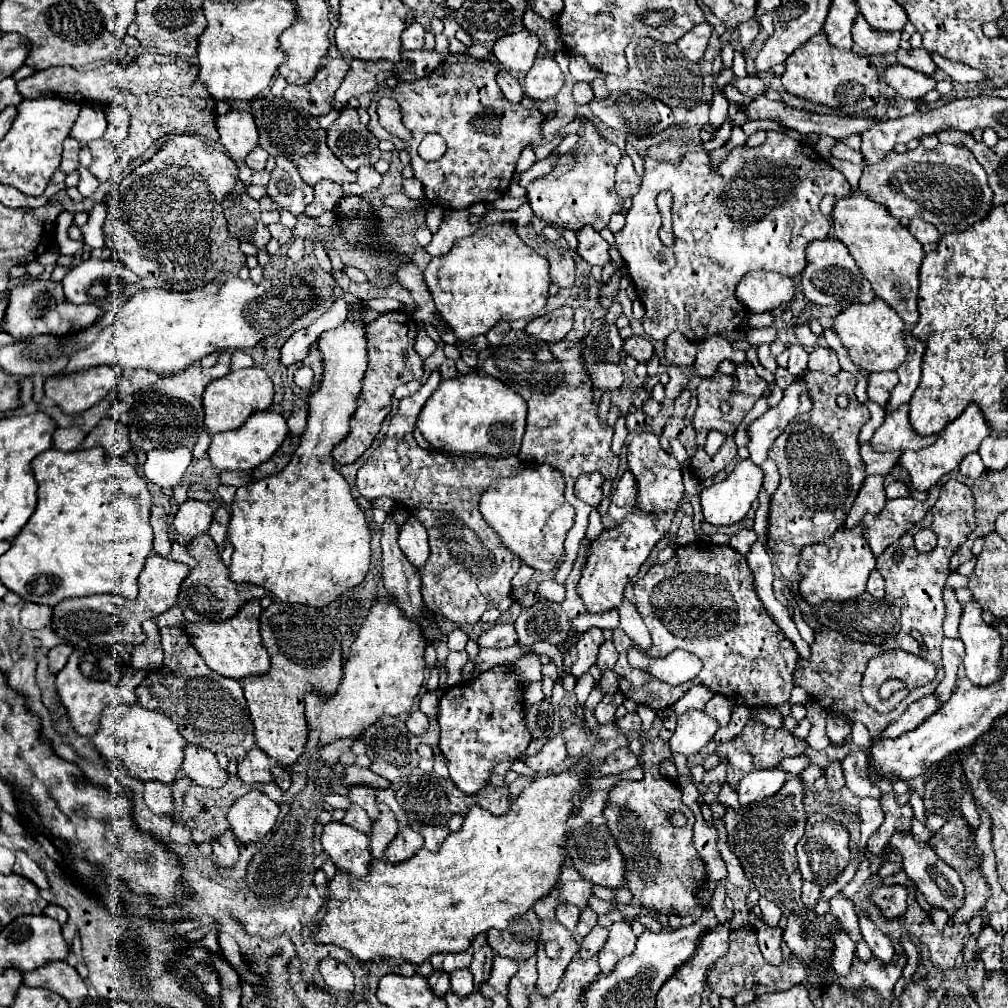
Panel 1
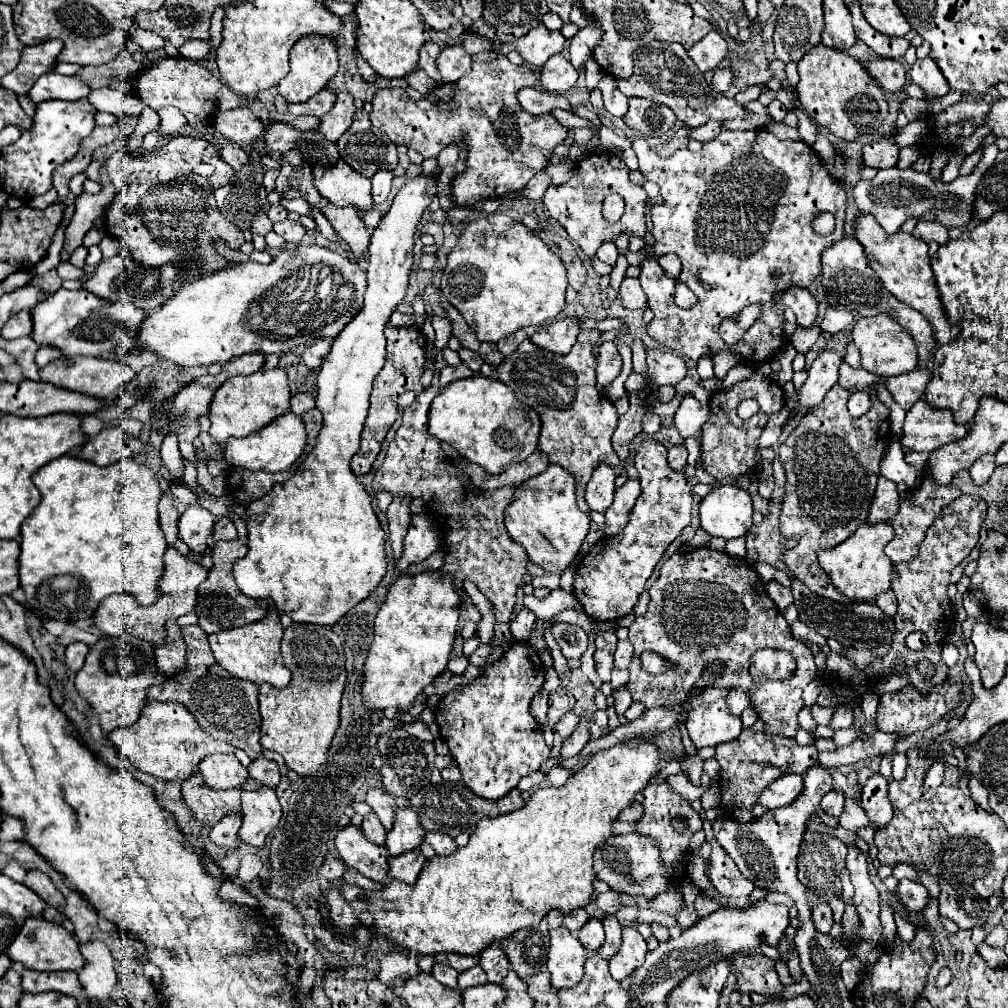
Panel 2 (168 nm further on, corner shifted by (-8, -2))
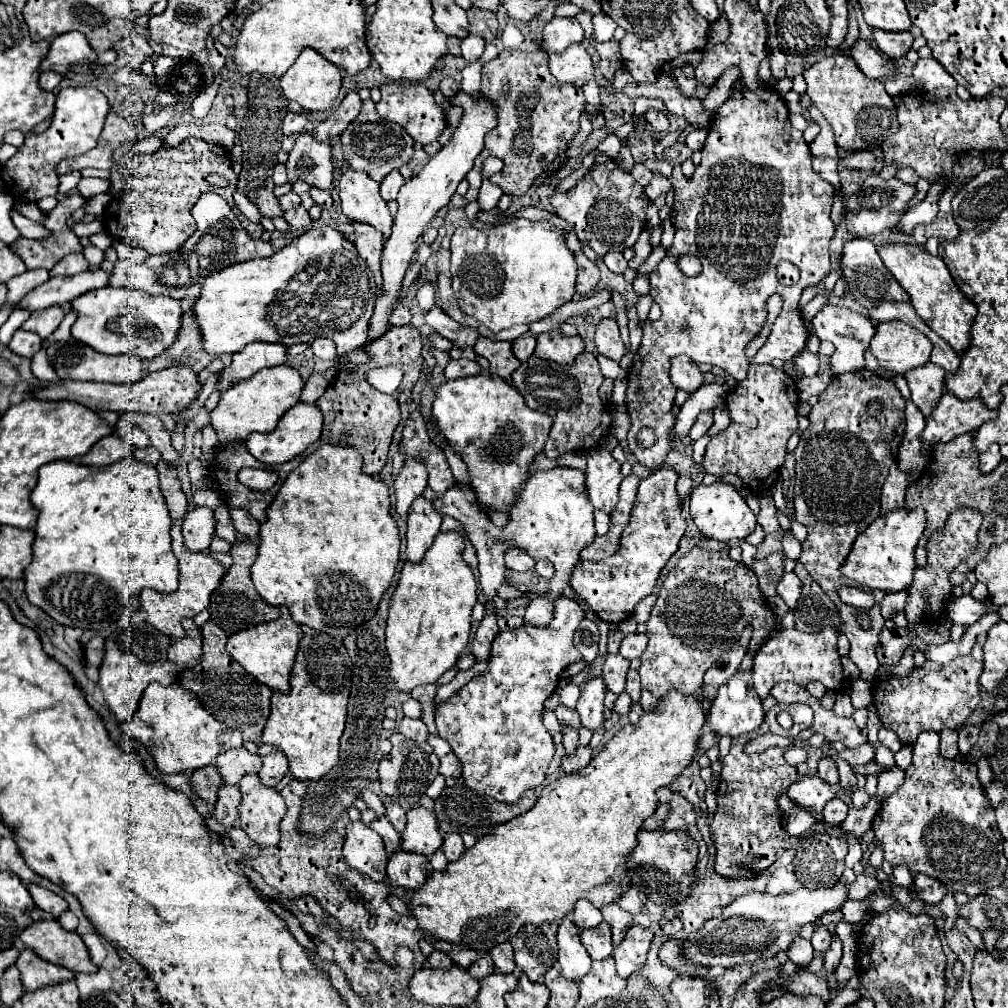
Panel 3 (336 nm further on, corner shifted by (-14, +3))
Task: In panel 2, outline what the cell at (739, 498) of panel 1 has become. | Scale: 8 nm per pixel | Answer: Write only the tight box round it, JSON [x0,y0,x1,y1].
[700,486,752,540]

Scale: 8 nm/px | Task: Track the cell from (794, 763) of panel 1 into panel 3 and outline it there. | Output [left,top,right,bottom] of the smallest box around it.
[840,741,876,767]

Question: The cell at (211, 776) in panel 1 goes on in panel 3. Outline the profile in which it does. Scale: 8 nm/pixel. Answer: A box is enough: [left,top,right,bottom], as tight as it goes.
[216,747,262,785]

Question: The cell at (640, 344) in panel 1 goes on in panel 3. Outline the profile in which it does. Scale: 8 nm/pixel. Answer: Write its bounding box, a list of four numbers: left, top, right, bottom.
[670,355,704,393]

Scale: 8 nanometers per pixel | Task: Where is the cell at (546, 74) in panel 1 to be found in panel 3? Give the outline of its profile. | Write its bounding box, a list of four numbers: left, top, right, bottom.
[550,43,594,83]

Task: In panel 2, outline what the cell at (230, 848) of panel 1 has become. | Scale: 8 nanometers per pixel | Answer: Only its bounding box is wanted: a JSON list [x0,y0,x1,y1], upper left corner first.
[210,814,240,850]

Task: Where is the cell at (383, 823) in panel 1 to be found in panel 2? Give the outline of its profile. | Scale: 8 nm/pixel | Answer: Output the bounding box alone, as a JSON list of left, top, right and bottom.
[386,810,426,856]

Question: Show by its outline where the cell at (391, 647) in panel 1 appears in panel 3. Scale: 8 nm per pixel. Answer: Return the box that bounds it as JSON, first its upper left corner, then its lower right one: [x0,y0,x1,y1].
[386,533,476,693]

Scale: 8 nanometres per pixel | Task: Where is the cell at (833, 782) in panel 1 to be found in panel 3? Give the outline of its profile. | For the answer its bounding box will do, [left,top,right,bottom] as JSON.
[824,797,848,825]

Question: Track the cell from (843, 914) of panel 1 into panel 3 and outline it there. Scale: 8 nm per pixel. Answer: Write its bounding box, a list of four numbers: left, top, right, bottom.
[846,835,862,869]

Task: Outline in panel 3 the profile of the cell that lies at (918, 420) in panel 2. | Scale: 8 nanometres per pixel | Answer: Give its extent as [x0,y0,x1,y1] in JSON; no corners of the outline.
[920,391,996,445]

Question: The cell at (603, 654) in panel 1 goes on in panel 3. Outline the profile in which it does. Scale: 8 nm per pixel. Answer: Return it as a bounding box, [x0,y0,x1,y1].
[620,633,646,661]

